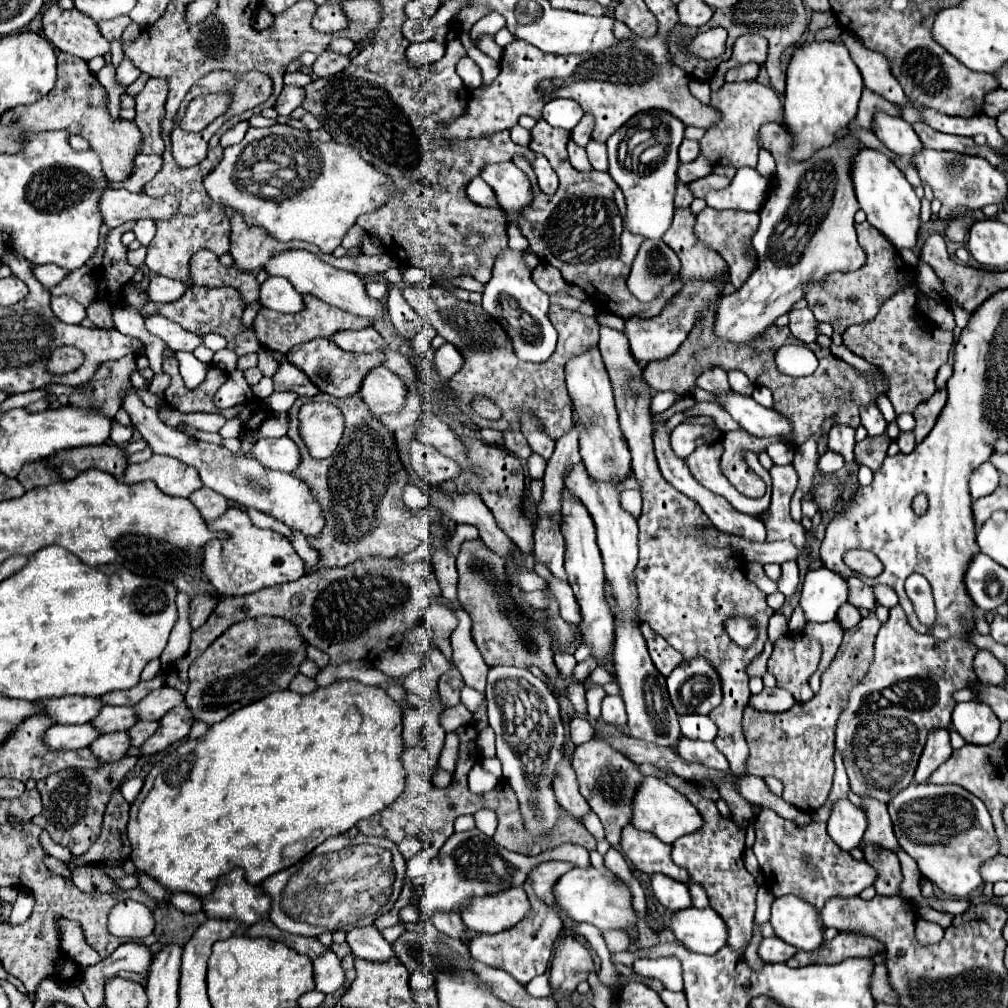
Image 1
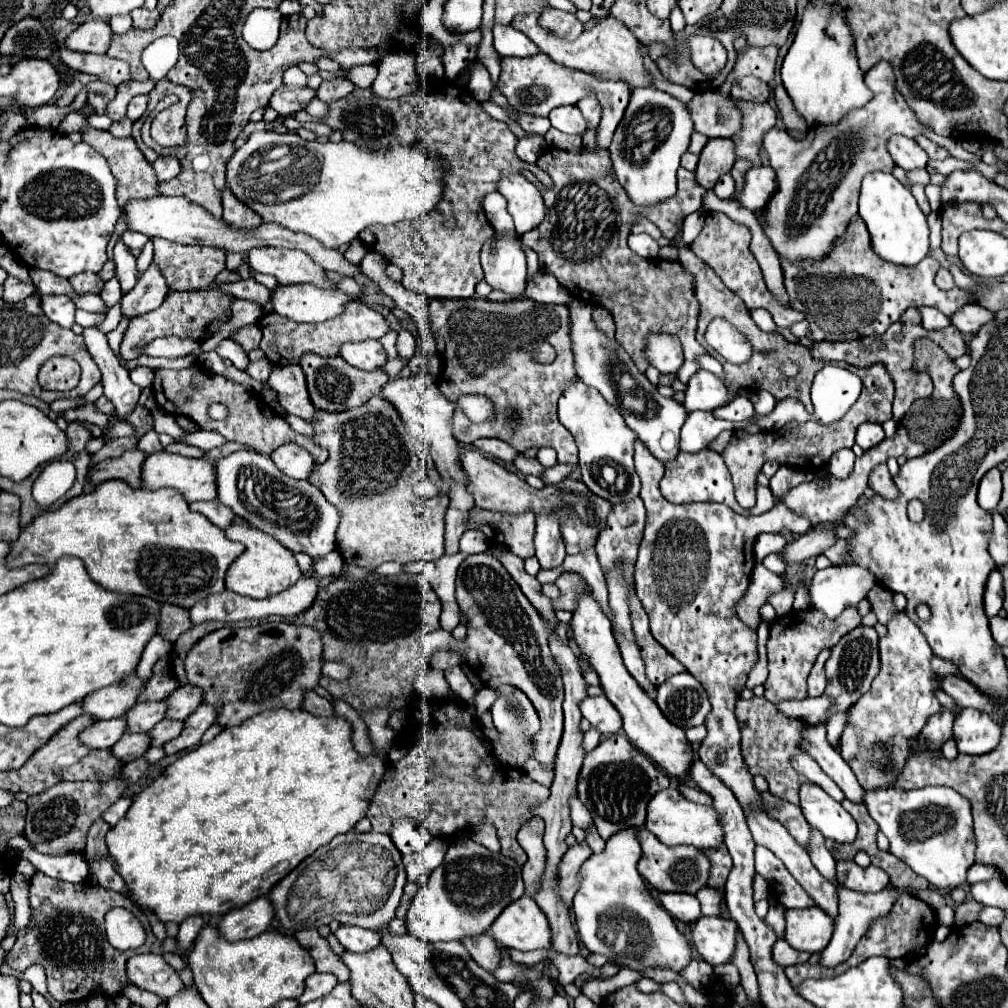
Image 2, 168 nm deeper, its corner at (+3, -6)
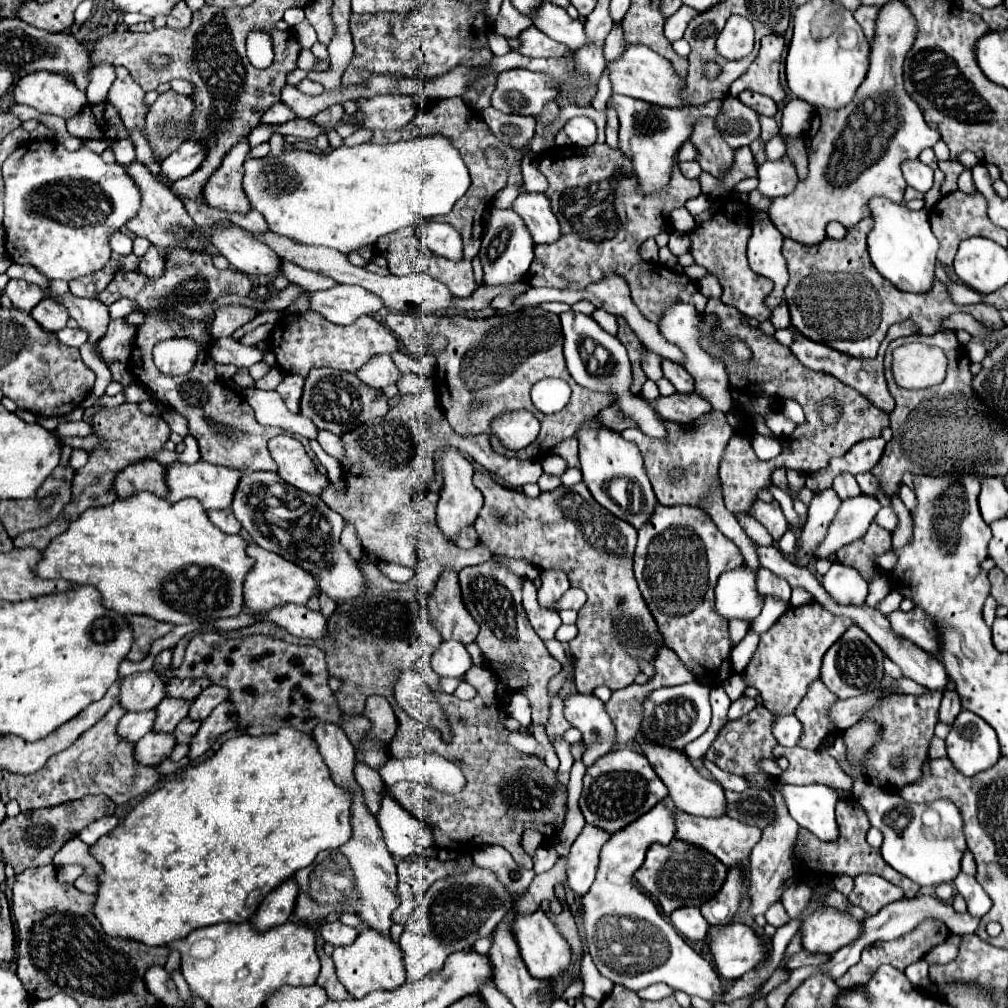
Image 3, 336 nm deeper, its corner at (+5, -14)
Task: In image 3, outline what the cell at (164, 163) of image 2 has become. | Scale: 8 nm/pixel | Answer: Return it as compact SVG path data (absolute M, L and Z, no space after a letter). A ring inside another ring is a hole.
M182 142L182 146L172 152L164 162L162 162L162 172L160 176L166 178L168 182L176 182L180 178L190 176L202 162L204 158L204 148L198 142Z

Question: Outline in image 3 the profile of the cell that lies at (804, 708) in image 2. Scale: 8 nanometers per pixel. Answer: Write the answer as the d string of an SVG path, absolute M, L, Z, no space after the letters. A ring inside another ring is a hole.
M864 694L858 698L848 698L848 700L838 700L830 706L828 718L836 730L848 730L858 722L862 712L870 706L874 706L878 700L882 700L886 694Z

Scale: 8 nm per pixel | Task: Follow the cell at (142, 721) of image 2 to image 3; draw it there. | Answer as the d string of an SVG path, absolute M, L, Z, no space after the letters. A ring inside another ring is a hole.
M164 698L158 708L154 708L156 712L156 720L154 720L154 728L156 732L172 732L174 726L188 714L190 708L190 700L178 700L178 698Z

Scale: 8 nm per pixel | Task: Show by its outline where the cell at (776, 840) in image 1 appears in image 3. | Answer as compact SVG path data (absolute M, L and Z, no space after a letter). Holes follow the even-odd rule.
M860 874L854 878L854 890L848 894L848 900L856 906L862 906L868 914L880 912L886 904L904 898L902 890L882 876Z

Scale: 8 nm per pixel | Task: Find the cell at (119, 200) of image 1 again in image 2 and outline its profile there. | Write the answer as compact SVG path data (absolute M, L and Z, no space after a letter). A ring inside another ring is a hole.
M156 196L156 198L150 198L150 200L132 200L124 208L124 214L126 214L130 230L142 232L148 238L158 236L158 238L166 238L166 240L172 240L172 242L178 242L178 244L216 246L216 248L222 248L226 252L240 252L240 254L246 254L250 248L256 248L256 246L296 248L296 250L306 252L324 270L334 270L340 276L350 276L350 278L356 278L358 274L362 274L358 270L358 264L348 262L340 250L326 250L326 246L322 242L318 242L316 238L312 238L308 234L298 234L298 232L292 232L284 226L280 228L274 222L262 222L256 230L236 230L236 228L228 226L228 222L222 222L222 218L214 218L200 204L188 202L186 198Z

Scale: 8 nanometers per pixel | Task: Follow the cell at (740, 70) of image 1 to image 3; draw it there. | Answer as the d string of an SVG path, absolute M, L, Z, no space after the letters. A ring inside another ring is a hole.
M744 90L744 92L740 92L738 98L740 98L742 104L746 104L748 108L752 108L754 112L758 112L762 116L774 116L776 114L776 102L772 98L768 98L768 96Z

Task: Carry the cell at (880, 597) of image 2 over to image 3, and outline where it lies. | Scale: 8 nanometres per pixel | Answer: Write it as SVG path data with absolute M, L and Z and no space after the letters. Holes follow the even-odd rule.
M914 608L910 612L894 610L886 618L896 636L902 636L902 638L914 642L916 646L920 646L922 650L926 650L930 654L938 652L938 640L934 634L934 626L930 626L930 622L926 622L926 618L922 618L922 610L914 610Z

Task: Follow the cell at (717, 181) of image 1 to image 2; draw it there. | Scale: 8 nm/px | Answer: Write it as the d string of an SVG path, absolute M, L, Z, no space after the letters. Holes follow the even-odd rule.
M730 174L722 176L718 180L718 184L714 186L714 192L716 192L718 198L730 198L734 194L734 178Z

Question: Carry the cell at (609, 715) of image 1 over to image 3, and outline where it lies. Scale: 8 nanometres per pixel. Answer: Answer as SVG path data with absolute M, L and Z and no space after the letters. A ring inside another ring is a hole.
M570 694L564 700L564 716L566 720L582 732L582 742L586 742L588 750L582 760L590 766L602 754L608 754L616 744L616 728L610 720L606 706L594 694Z

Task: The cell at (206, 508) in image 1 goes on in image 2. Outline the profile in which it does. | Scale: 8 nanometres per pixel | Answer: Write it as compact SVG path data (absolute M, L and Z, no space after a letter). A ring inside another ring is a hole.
M212 500L212 502L192 502L190 510L204 514L212 524L216 524L218 528L228 528L234 520L232 510L228 510L228 506L224 506L220 500Z

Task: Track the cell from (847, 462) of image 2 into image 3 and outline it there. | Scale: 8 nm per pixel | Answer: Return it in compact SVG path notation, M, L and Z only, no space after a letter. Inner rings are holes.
M840 472L840 474L834 478L832 488L836 490L836 494L838 494L840 498L852 498L852 496L862 494L862 492L860 492L858 482L856 482L856 480L854 480L854 476L852 476L852 474L848 474L848 472Z

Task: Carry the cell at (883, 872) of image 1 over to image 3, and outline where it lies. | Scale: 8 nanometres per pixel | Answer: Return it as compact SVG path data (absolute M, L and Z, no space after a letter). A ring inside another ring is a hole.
M928 918L928 920L920 922L912 932L908 932L908 934L904 934L904 936L892 940L892 942L876 942L874 946L868 946L866 950L862 950L860 962L854 964L844 976L840 976L840 978L836 980L836 984L838 984L838 988L842 988L842 990L854 988L854 986L862 986L862 982L866 982L866 978L870 978L870 974L874 974L874 970L876 970L878 966L882 966L882 964L890 964L890 966L894 966L894 968L898 968L898 970L904 970L904 968L910 966L912 962L924 958L934 946L942 944L946 938L948 938L948 928L946 928L946 924L940 922L940 920Z

